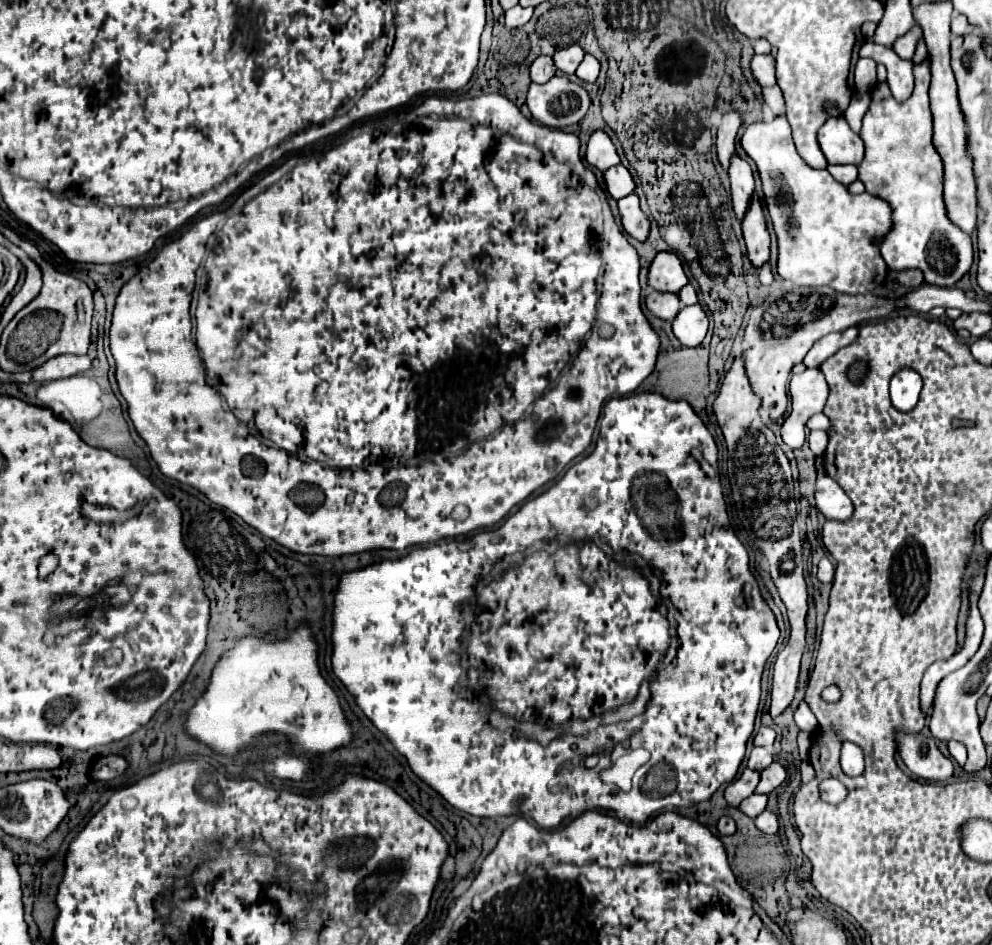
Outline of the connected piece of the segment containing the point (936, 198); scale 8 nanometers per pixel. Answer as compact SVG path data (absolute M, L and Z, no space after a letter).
M928 62L914 66L916 86L912 96L906 102L896 102L890 94L888 84L880 84L872 90L872 104L862 120L860 138L864 140L866 154L864 160L858 164L858 178L864 182L866 192L882 196L892 206L892 220L894 228L884 238L880 246L880 254L890 270L910 270L920 268L924 274L924 282L934 286L954 286L972 266L972 240L966 232L956 228L946 218L946 208L942 200L942 160L932 146L932 114L928 106L928 84L930 84L930 70Z

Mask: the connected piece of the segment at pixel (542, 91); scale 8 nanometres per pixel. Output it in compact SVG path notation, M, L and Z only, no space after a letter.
M554 76L546 84L530 84L526 106L530 108L536 122L548 128L564 128L582 120L582 116L586 114L590 106L590 98L588 98L588 92L580 84L570 82L566 76Z

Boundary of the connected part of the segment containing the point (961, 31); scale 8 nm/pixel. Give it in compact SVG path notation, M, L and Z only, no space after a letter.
M954 14L952 18L952 34L954 36L964 36L964 34L970 34L974 28L968 24L968 20L962 16L962 14Z

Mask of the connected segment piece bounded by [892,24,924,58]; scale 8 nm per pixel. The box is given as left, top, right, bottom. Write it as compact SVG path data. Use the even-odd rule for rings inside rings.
M916 24L912 30L908 30L904 36L900 36L900 38L894 42L892 50L894 50L900 58L912 58L914 52L916 52L918 42L920 42L922 38L924 38L924 36L922 36L922 32L920 32L920 26Z

